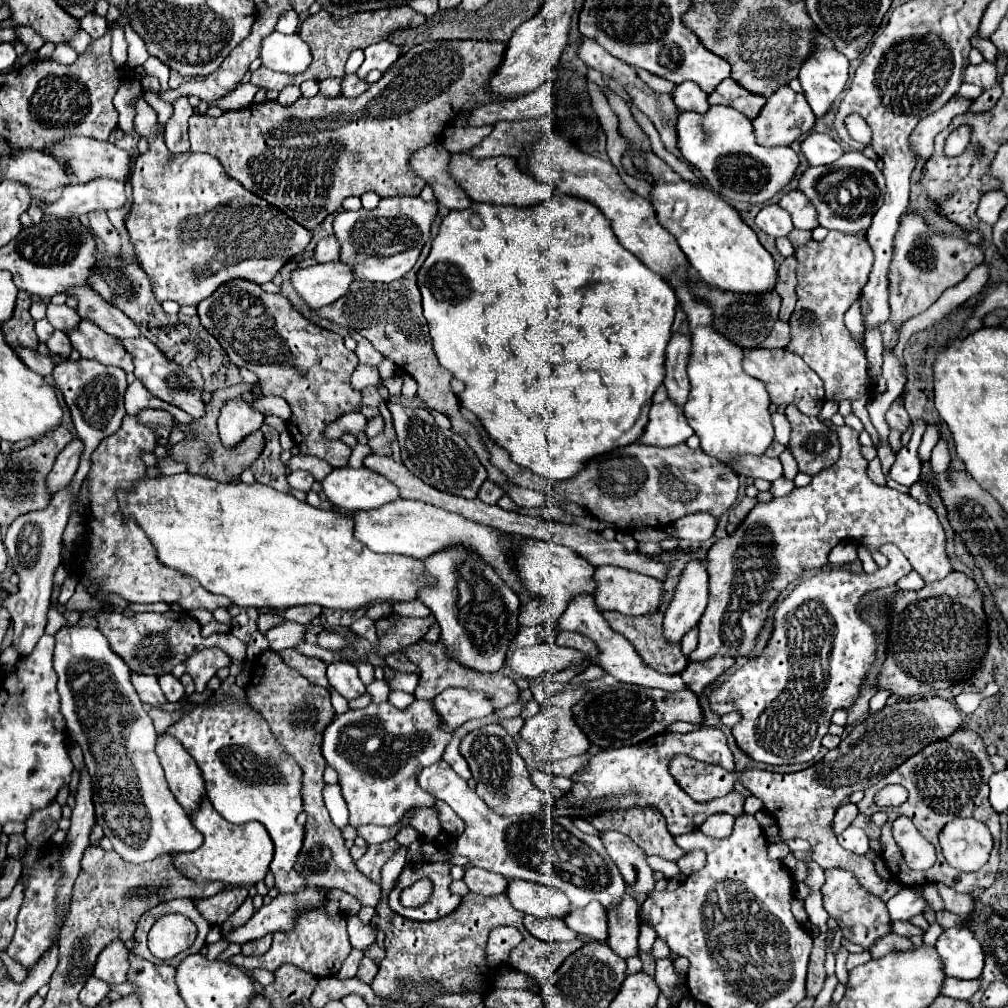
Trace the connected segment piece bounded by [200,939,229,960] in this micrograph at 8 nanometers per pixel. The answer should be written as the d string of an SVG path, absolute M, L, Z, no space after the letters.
M221 939L215 944L206 944L200 950L200 953L204 955L208 960L216 960L226 947L228 947L229 943L225 939Z

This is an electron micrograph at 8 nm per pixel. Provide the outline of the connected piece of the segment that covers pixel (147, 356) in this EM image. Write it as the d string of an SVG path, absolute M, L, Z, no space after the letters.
M146 337L132 339L132 341L120 341L120 343L134 355L134 367L136 367L134 375L136 375L136 379L140 379L154 397L184 409L194 419L204 417L204 413L206 413L206 405L202 401L204 379L202 379L202 373L198 369L182 367L182 365L166 359L166 355L162 355L162 351L152 341L148 341Z

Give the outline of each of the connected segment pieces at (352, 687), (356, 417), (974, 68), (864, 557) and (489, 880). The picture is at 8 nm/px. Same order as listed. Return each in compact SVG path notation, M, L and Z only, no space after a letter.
M332 663L332 665L328 665L328 681L348 701L366 693L366 687L358 677L356 667L350 665L350 663Z
M352 411L352 413L344 413L344 415L340 415L340 419L332 421L330 427L324 429L324 439L340 439L342 433L358 435L364 429L366 429L366 417L360 411Z
M982 61L980 65L968 65L964 81L980 85L982 89L992 89L992 87L996 87L996 75L998 73L996 73L994 63Z
M860 545L860 547L858 547L858 557L860 557L862 567L864 567L864 571L866 571L866 573L874 573L874 571L878 569L878 565L876 565L876 563L874 563L874 559L872 559L872 553L870 553L864 545Z
M476 867L466 869L464 883L472 893L480 893L484 897L504 895L508 889L508 879L502 879L502 875L490 875L490 871L478 871Z

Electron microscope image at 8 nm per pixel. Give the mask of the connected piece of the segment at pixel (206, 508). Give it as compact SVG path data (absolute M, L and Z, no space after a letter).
M172 475L142 479L136 491L118 493L126 517L136 517L158 551L158 559L186 575L192 575L214 595L228 597L238 607L274 607L288 609L296 605L318 603L326 609L358 611L370 603L400 603L418 599L422 587L434 585L434 579L422 567L422 559L380 555L370 551L354 537L354 521L336 511L316 509L288 493L254 483L218 483L202 475Z

